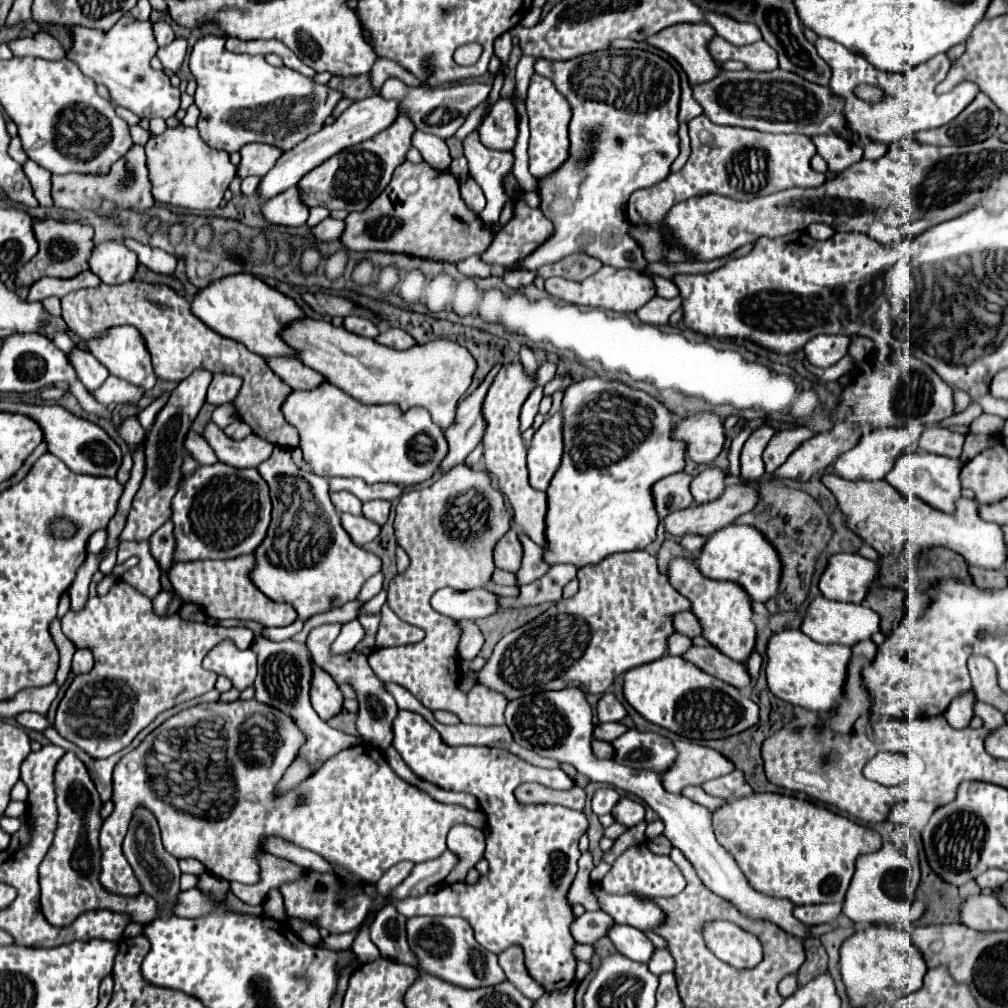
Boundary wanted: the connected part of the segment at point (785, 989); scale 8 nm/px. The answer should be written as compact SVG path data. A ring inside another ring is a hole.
M790 973L788 977L784 977L778 985L778 991L782 997L790 997L794 991L798 989L798 979L796 979L796 973Z

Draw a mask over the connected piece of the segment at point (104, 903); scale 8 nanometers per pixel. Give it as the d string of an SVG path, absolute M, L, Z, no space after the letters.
M68 751L56 765L56 803L58 803L58 833L40 863L40 905L42 913L54 927L70 925L80 913L90 909L110 909L118 913L130 913L132 921L148 925L156 915L156 901L146 893L136 897L116 895L100 885L100 829L102 829L102 803L96 787L88 775L86 765Z

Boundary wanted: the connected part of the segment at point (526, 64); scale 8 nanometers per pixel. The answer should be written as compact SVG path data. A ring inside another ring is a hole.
M522 57L518 67L516 67L516 95L520 99L520 103L526 101L526 93L528 93L528 83L530 77L534 75L534 61L532 57Z

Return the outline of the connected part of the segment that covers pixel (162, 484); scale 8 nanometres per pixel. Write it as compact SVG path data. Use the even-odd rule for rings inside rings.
M198 369L192 373L192 377L186 377L184 381L178 383L178 387L172 391L168 403L164 409L158 413L150 435L146 437L146 475L142 479L142 485L134 497L132 511L128 515L126 527L120 535L120 541L146 541L150 535L170 519L170 501L174 493L178 491L180 483L180 465L182 465L182 451L184 451L184 435L188 433L194 417L198 415L200 407L206 401L206 389L212 381L212 373L206 369Z

